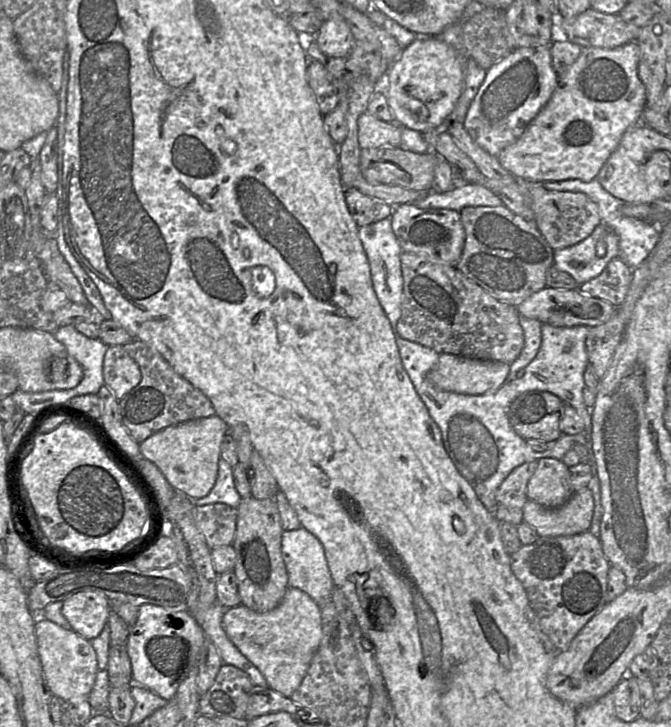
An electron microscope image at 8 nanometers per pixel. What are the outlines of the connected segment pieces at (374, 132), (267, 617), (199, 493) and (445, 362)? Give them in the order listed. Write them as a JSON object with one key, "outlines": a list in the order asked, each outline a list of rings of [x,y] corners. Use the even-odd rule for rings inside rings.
{"outlines":[[[[366,111],[358,119],[358,142],[361,149],[400,147],[401,126],[394,121],[380,120]]],[[[289,587],[274,609],[254,611],[243,604],[226,609],[222,626],[231,642],[256,666],[268,687],[290,697],[301,684],[322,636],[320,607],[304,591]]],[[[217,415],[168,426],[140,443],[141,456],[151,461],[168,483],[189,498],[202,498],[213,488],[227,424]]],[[[440,354],[427,377],[443,391],[482,395],[496,392],[505,383],[509,369],[504,362]]]]}

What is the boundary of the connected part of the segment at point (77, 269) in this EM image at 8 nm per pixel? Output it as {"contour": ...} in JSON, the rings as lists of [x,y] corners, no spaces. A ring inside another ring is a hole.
{"contour":[[[59,210],[58,227],[55,233],[57,238],[58,249],[60,253],[63,255],[68,265],[70,266],[74,275],[77,277],[84,291],[84,294],[88,300],[89,306],[93,309],[93,311],[100,320],[110,319],[111,314],[106,308],[96,284],[93,282],[93,280],[81,266],[79,261],[72,254],[66,242],[63,222],[60,219],[60,210]]]}

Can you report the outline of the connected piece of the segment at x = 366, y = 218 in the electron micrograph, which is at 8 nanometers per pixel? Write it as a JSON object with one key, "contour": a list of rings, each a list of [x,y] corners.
{"contour":[[[356,187],[345,189],[345,201],[358,227],[390,217],[395,207],[361,193]]]}

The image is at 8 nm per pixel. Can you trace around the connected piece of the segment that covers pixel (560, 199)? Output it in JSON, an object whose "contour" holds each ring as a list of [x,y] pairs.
{"contour":[[[516,178],[517,183],[519,179],[525,183],[532,199],[532,210],[535,216],[535,225],[552,250],[570,247],[581,242],[587,238],[601,223],[597,205],[585,194],[581,192],[547,190],[543,186],[544,183],[527,181],[523,178]]]}

